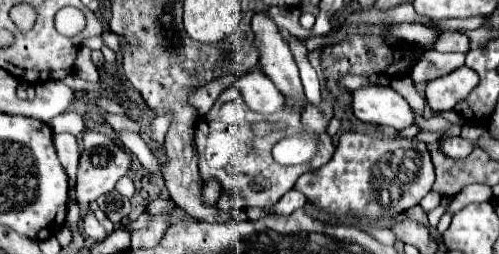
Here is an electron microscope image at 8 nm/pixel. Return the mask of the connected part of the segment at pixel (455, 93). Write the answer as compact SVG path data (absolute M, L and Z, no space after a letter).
M459 67L449 75L433 79L425 87L425 99L435 113L451 111L479 83L479 75L469 67Z

